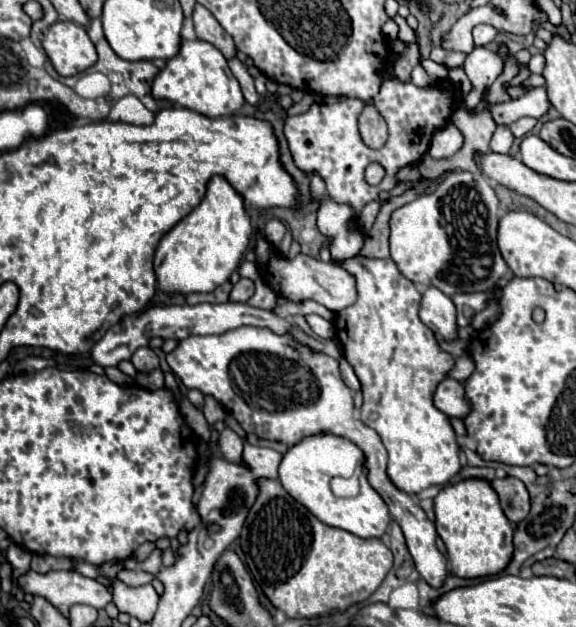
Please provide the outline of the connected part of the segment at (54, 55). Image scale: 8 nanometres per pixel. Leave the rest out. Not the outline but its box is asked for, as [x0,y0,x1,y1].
[42,21,98,77]

